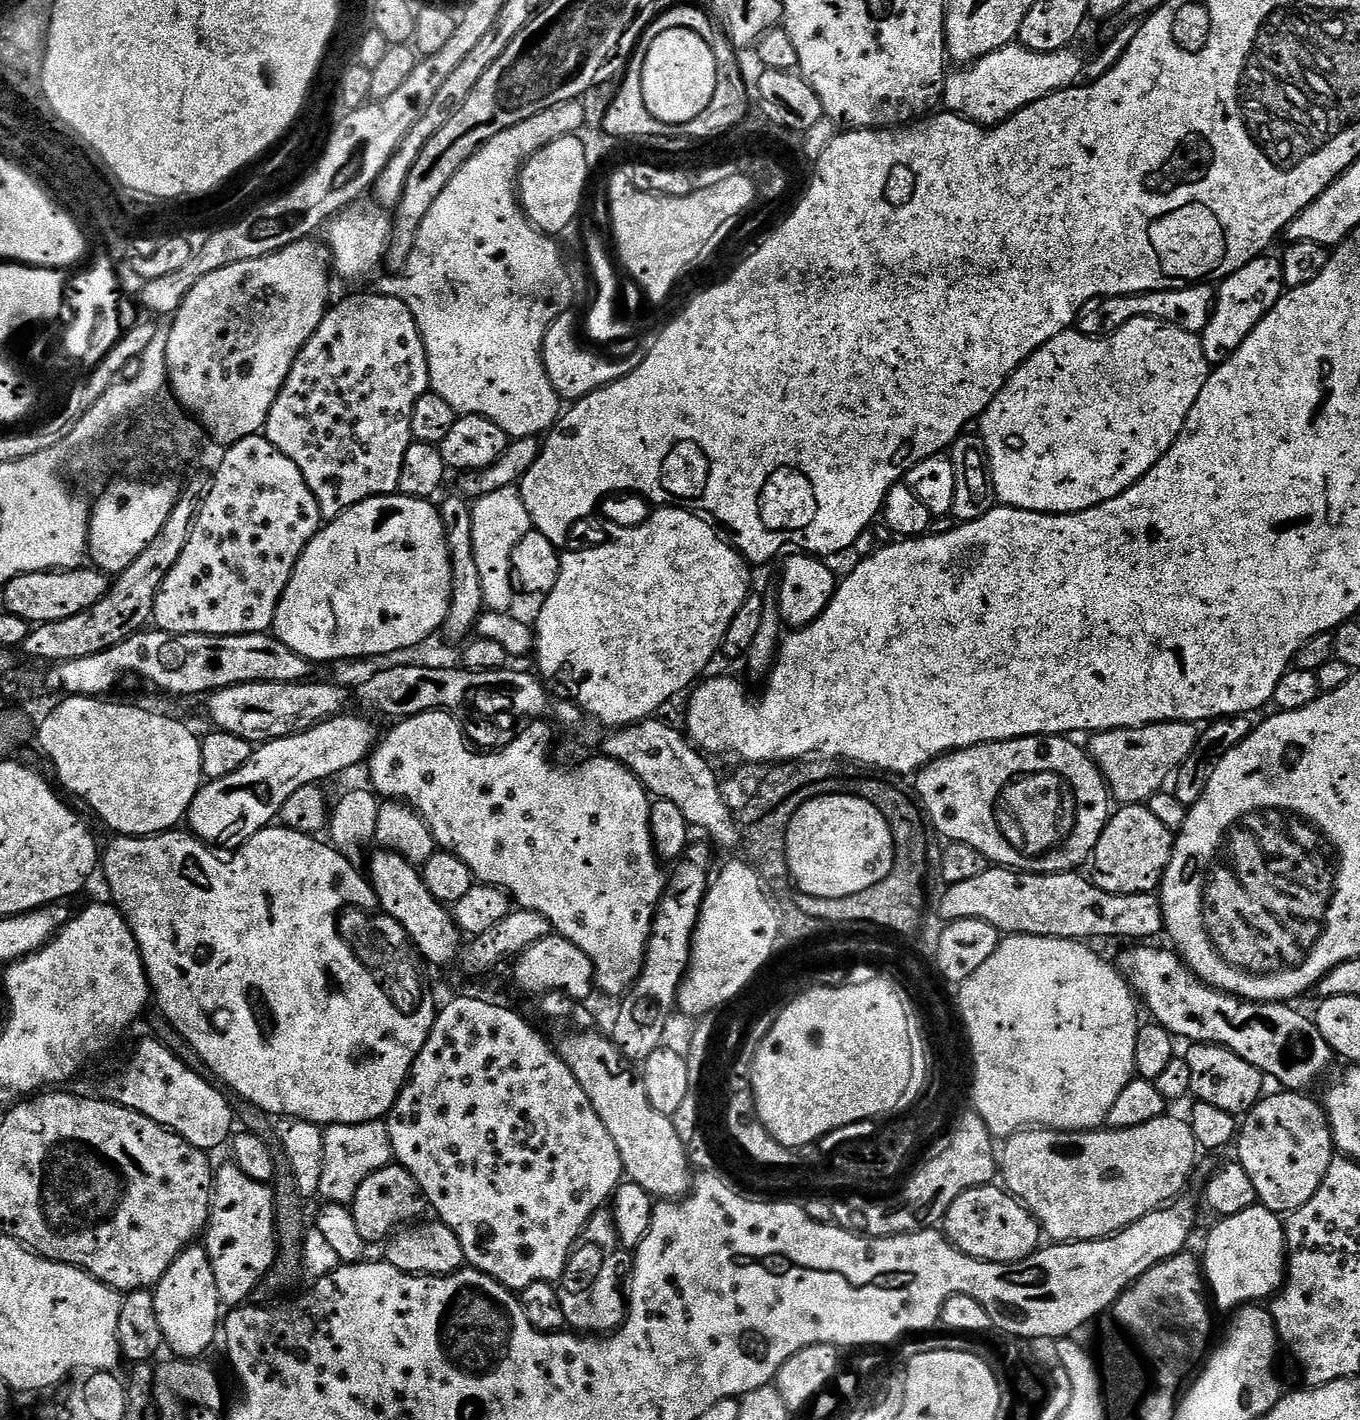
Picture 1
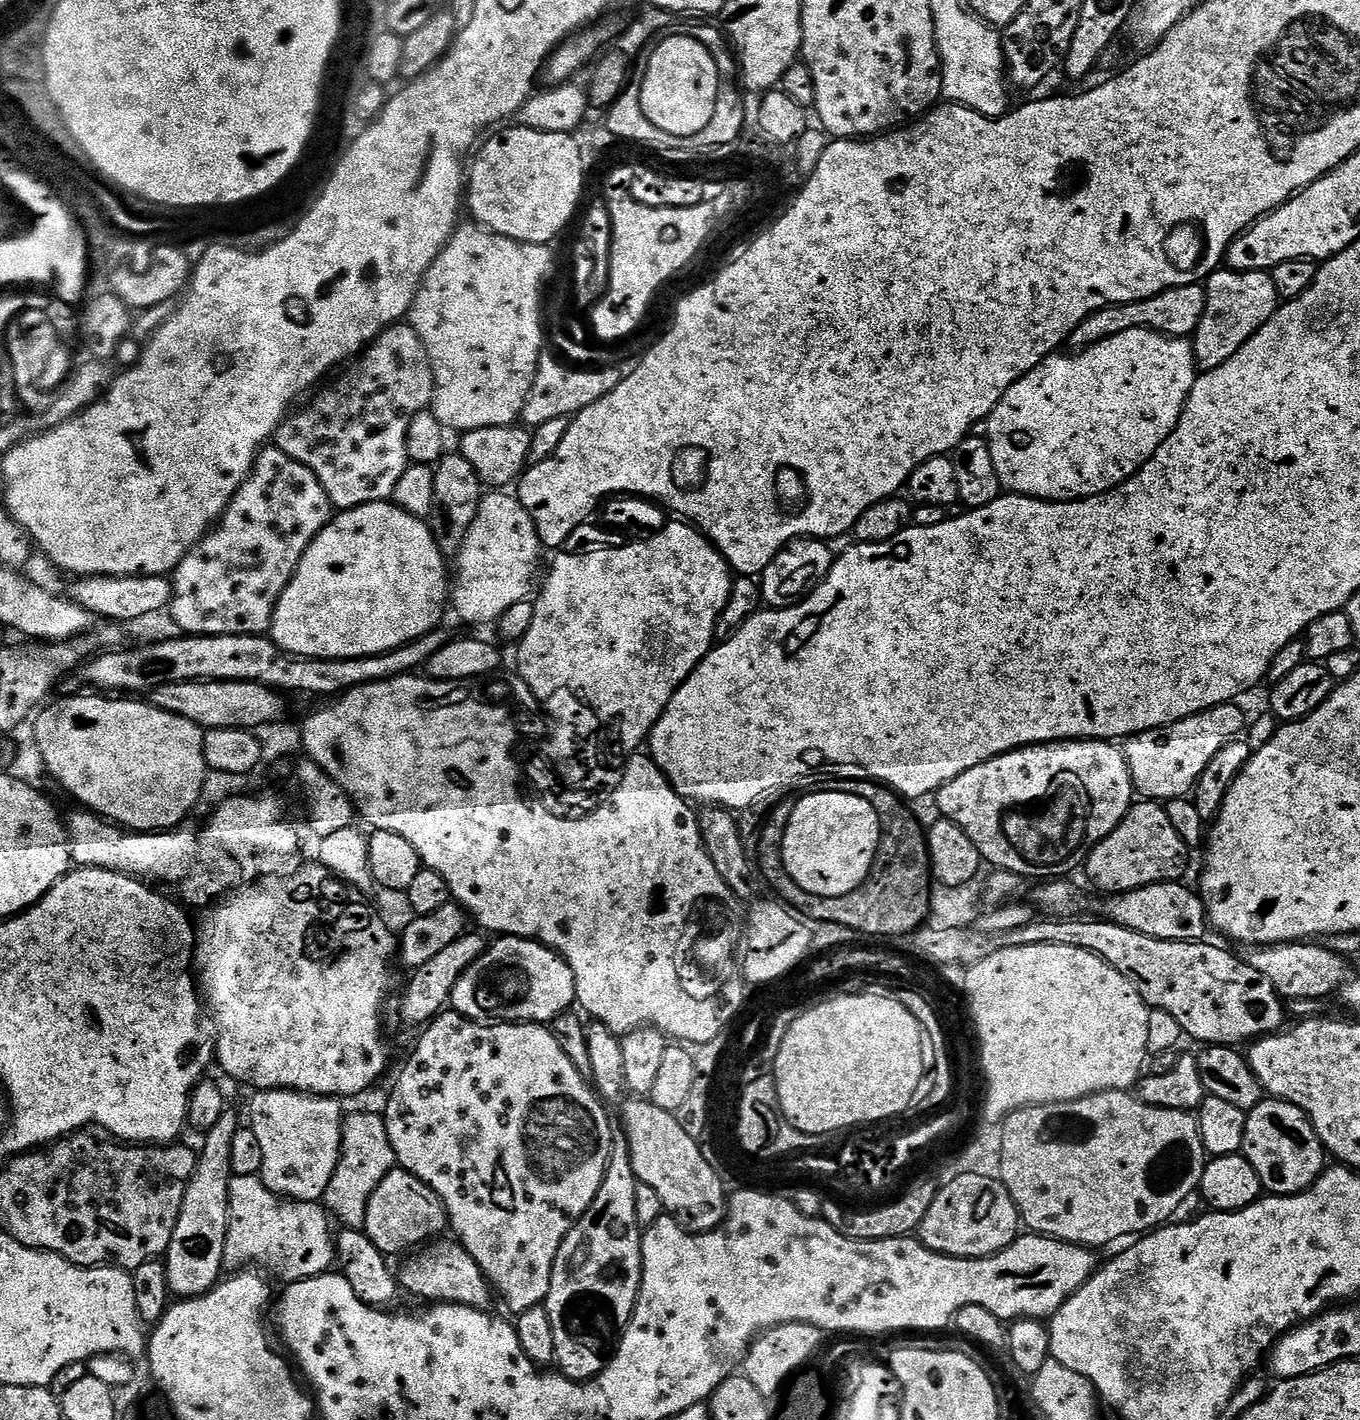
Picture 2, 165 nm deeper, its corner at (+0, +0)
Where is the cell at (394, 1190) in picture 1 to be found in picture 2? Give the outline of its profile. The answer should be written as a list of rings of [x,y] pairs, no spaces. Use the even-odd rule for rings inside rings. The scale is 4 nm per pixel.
[[[397,1166],[390,1174],[386,1174],[386,1178],[382,1178],[382,1182],[378,1182],[378,1190],[370,1194],[370,1206],[366,1206],[366,1222],[362,1231],[385,1257],[393,1258],[399,1252],[408,1254],[427,1245],[433,1238],[441,1235],[439,1232],[443,1228],[448,1227],[448,1212],[438,1194],[434,1194],[430,1186],[414,1178],[414,1174]]]

